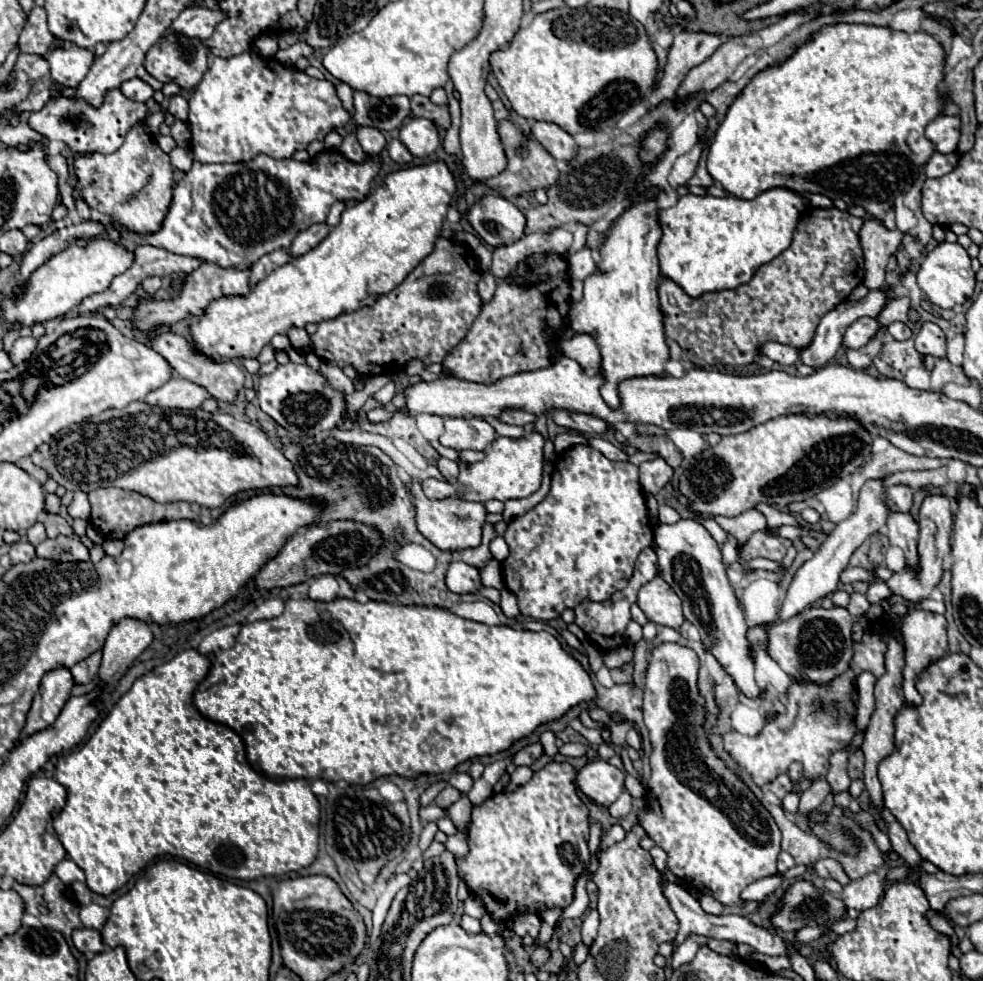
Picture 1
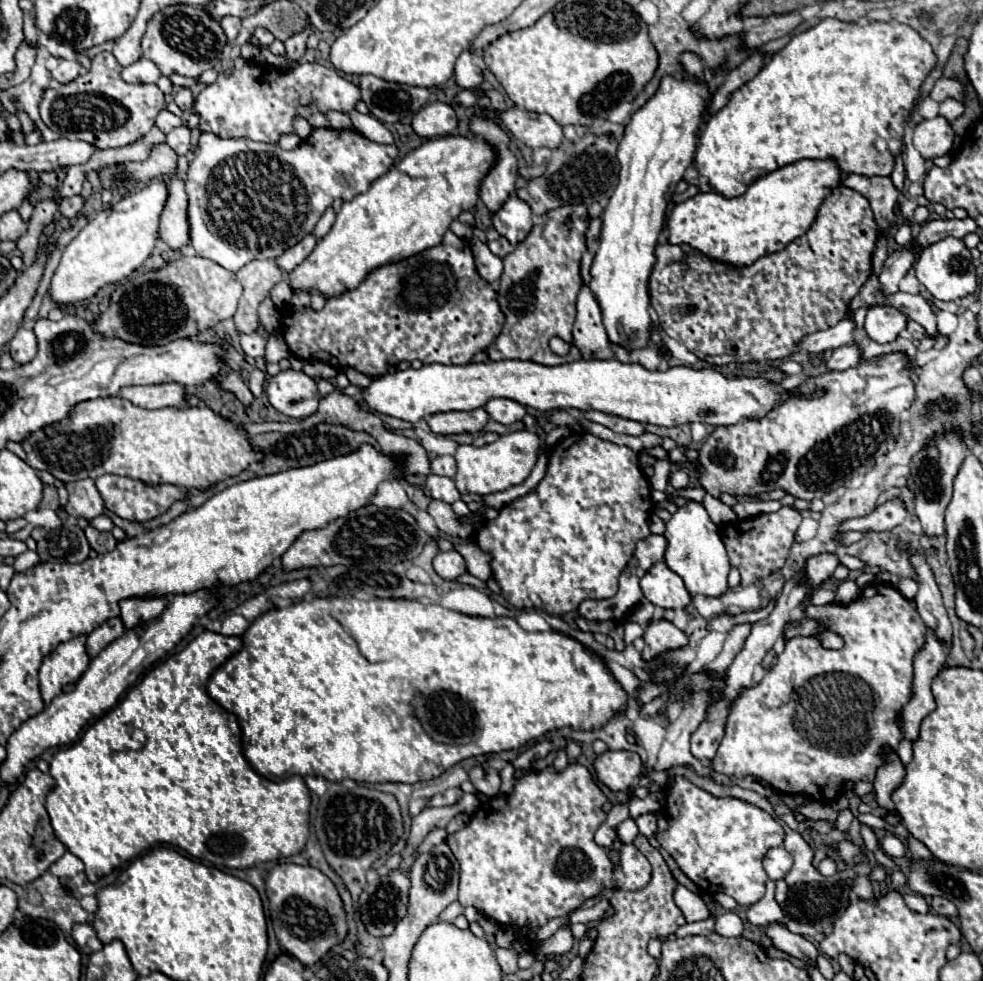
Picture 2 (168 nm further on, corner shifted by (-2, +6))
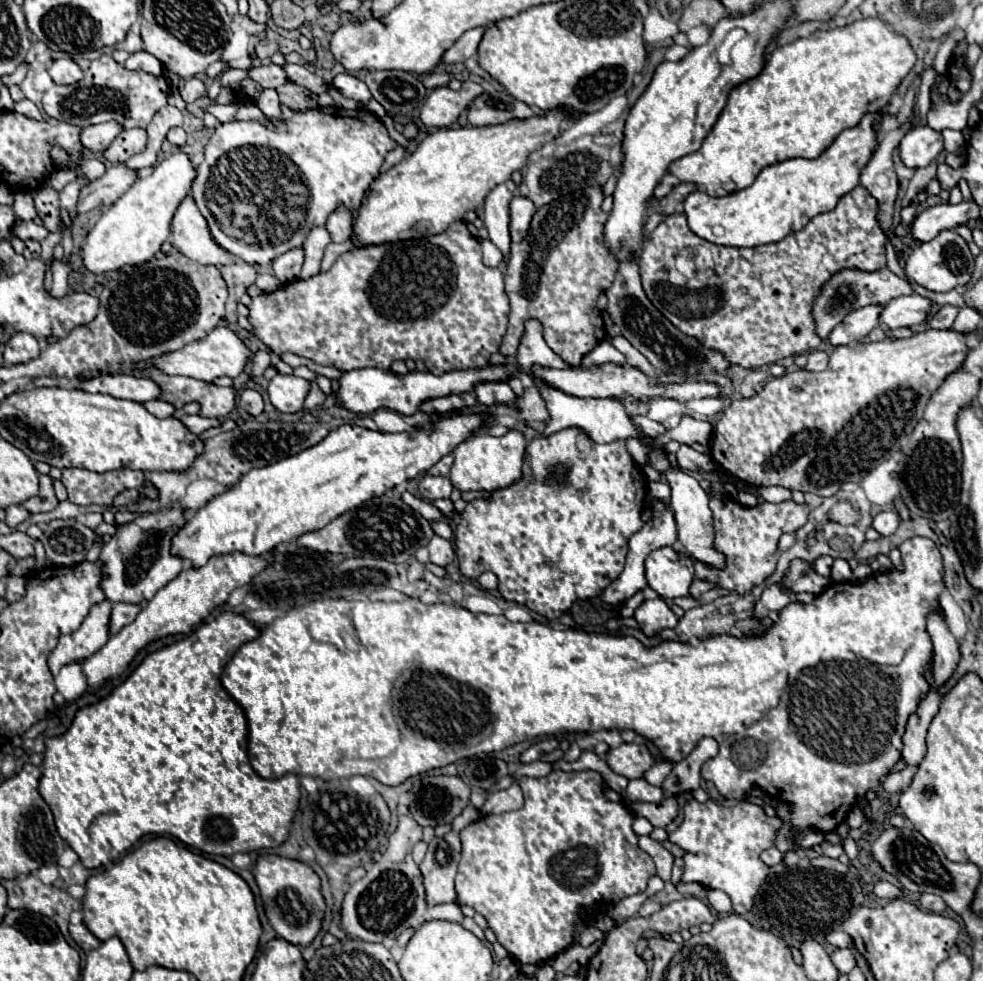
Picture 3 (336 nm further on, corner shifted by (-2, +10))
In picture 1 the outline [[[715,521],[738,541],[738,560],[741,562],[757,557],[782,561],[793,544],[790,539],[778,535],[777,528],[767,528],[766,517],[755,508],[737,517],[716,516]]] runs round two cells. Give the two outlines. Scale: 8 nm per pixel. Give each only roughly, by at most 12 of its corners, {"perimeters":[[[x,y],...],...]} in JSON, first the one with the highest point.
{"perimeters":[[[755,508],[737,517],[716,516],[739,546],[755,531],[767,528],[766,517]],[[777,528],[755,531],[739,546],[738,560],[779,562],[792,544]]]}

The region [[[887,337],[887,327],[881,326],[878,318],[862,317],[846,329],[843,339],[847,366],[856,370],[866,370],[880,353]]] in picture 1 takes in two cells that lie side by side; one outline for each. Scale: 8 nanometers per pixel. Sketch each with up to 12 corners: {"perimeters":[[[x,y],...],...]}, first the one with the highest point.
{"perimeters":[[[862,317],[846,329],[843,348],[858,349],[879,333],[878,318]],[[881,326],[868,344],[858,349],[845,348],[847,366],[866,370],[880,353],[887,337]]]}

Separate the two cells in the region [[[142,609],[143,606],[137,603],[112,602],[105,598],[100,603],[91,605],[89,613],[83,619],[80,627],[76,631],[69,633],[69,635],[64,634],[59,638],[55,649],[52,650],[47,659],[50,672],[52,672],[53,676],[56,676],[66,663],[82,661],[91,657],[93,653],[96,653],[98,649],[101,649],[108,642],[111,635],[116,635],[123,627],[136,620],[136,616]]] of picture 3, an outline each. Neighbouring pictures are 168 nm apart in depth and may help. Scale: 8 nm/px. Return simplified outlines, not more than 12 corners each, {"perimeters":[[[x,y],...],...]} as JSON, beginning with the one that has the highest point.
{"perimeters":[[[113,602],[94,603],[47,659],[53,676],[108,642]],[[113,602],[111,635],[136,620],[143,606]]]}

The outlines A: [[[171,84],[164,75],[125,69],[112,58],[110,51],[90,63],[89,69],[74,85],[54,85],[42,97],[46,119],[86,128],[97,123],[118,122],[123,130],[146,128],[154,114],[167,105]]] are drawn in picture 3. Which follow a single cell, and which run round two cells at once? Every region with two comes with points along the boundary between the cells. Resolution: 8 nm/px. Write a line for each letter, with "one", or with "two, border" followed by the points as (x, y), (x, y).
A: one

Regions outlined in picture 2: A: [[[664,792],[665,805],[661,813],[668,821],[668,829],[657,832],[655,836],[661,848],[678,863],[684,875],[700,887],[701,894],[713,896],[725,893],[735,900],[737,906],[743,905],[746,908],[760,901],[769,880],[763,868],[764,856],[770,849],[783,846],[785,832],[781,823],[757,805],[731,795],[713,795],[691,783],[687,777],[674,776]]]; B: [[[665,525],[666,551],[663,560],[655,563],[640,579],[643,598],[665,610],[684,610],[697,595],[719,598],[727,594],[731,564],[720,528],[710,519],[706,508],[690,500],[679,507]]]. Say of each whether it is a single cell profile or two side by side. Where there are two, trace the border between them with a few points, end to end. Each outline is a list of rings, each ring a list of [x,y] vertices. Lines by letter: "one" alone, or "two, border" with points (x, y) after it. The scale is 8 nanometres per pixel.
A: one
B: two, border (663, 559), (665, 564), (679, 576), (691, 598)

